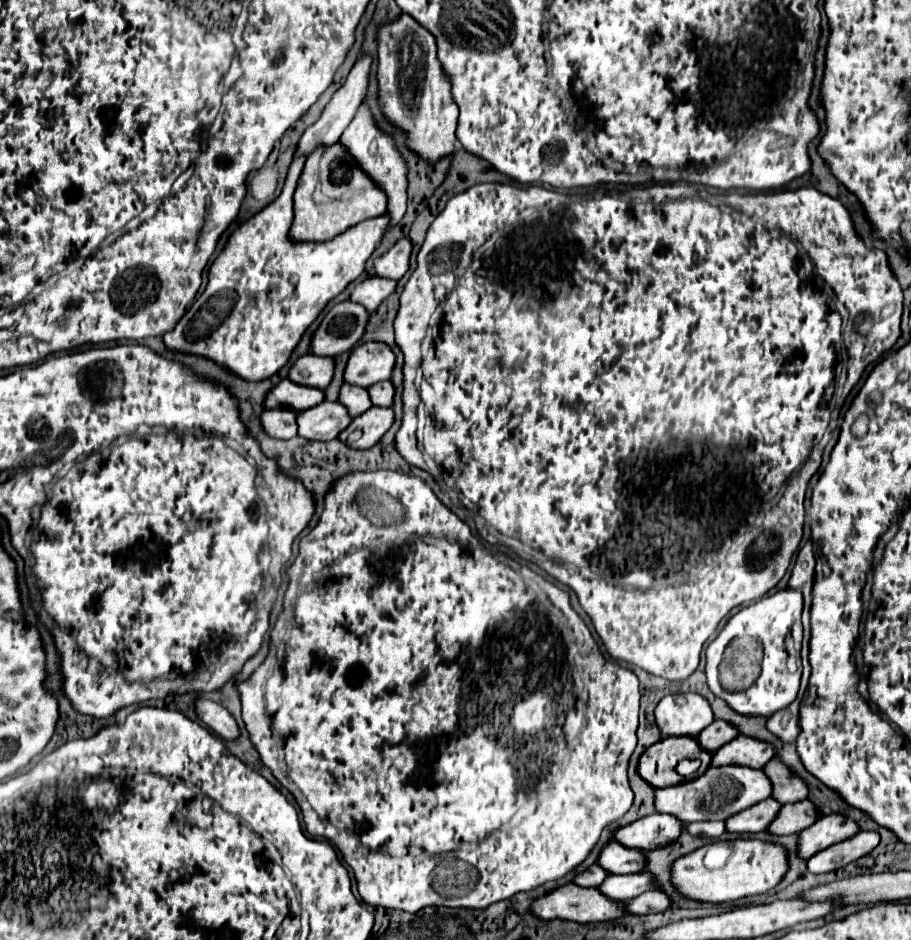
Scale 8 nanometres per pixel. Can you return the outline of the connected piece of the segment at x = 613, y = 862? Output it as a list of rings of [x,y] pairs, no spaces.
[[[613,840],[603,848],[597,864],[611,874],[637,874],[647,868],[647,858],[645,858],[645,850],[627,848]]]

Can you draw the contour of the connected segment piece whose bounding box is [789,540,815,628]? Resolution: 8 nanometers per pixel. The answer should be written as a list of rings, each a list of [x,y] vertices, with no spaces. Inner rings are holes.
[[[807,540],[795,560],[789,586],[801,588],[805,598],[805,610],[803,610],[803,626],[809,628],[809,610],[813,600],[813,582],[815,582],[815,554],[813,554],[813,542]]]

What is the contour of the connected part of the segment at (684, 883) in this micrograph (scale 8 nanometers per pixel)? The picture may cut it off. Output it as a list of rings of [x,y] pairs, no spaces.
[[[747,838],[747,840],[735,840],[735,856],[721,868],[721,870],[709,870],[703,864],[703,856],[705,856],[705,846],[681,856],[671,870],[671,880],[675,884],[675,888],[693,900],[701,900],[701,902],[731,902],[731,900],[739,900],[745,896],[755,896],[755,894],[763,894],[771,888],[775,888],[783,876],[789,870],[789,858],[787,858],[787,848],[783,848],[781,844],[773,844],[767,840],[755,840],[755,838]]]

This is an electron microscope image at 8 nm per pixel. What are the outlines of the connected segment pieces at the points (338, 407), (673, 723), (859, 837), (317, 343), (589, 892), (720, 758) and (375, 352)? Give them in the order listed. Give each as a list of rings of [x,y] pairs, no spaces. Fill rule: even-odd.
[[[325,400],[323,404],[317,404],[315,408],[303,410],[297,416],[299,424],[299,436],[307,440],[333,440],[351,424],[351,416],[347,408],[339,402]]]
[[[697,692],[665,696],[655,708],[663,736],[699,736],[715,720],[711,704]]]
[[[859,832],[845,842],[833,844],[833,846],[817,852],[815,856],[811,856],[807,866],[813,874],[831,872],[831,870],[843,868],[843,866],[859,860],[861,856],[869,854],[877,844],[879,844],[877,832]]]
[[[355,302],[335,304],[313,334],[311,352],[317,356],[339,356],[361,340],[369,324],[369,312]]]
[[[565,884],[533,902],[533,912],[543,920],[573,920],[573,922],[609,922],[621,918],[623,902],[611,900],[597,888],[581,888]]]
[[[737,736],[735,740],[727,742],[713,754],[711,766],[725,766],[725,764],[739,764],[751,768],[763,768],[775,756],[775,748],[769,742],[751,738],[751,736]]]
[[[365,342],[353,348],[345,368],[345,382],[369,388],[381,380],[391,380],[393,368],[395,354],[385,342]]]

